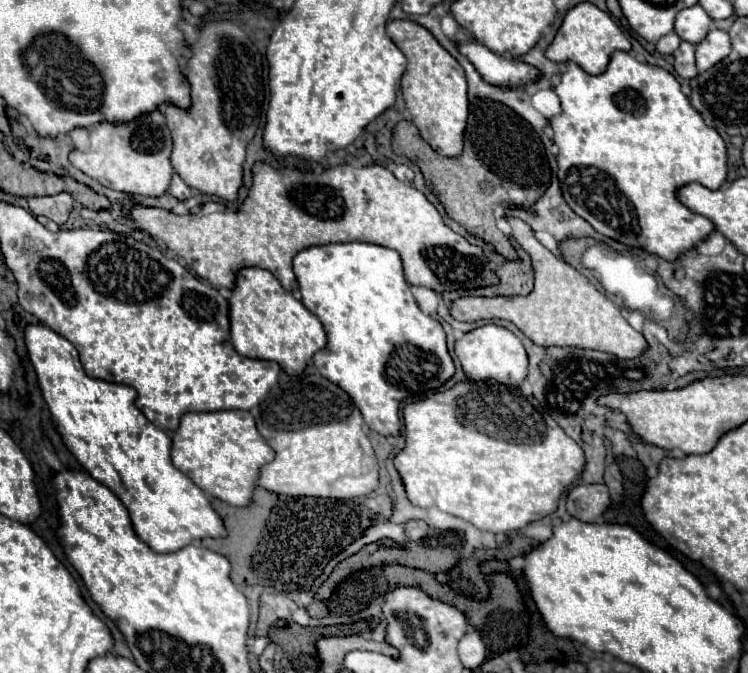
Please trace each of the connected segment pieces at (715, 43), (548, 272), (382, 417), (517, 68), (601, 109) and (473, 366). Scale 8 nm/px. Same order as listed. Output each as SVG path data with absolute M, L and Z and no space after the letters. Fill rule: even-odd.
M710 30L708 36L696 44L696 66L698 72L712 68L716 62L726 58L730 52L730 38L724 30Z
M506 216L514 240L528 252L534 268L534 288L526 296L462 296L450 306L450 316L464 322L502 318L514 322L534 344L540 346L578 346L612 352L620 358L636 358L646 348L644 336L634 330L620 314L620 308L598 292L578 270L554 256L536 238L532 228L520 218Z
M336 242L300 250L294 256L292 268L302 294L302 304L318 316L328 336L328 346L312 356L316 370L348 392L370 430L384 436L398 436L402 428L402 402L424 398L454 374L454 362L446 350L444 330L438 320L426 316L418 308L402 272L400 254L368 242Z
M480 42L462 44L460 52L476 66L476 70L482 74L482 78L490 84L524 86L538 78L538 70L534 66L496 56L492 50L488 50Z
M614 52L608 68L592 76L578 64L566 62L560 82L554 86L560 98L562 114L548 122L558 144L558 180L568 206L594 226L596 232L632 248L642 248L664 260L676 260L680 252L692 250L704 240L714 224L688 208L676 198L676 190L688 182L698 182L710 190L720 188L726 180L726 144L710 128L682 94L678 80L660 66L638 62L628 52Z
M484 324L466 332L464 338L456 340L454 352L462 364L464 374L472 380L492 380L498 384L520 386L528 372L528 356L522 342L510 330L496 324Z

